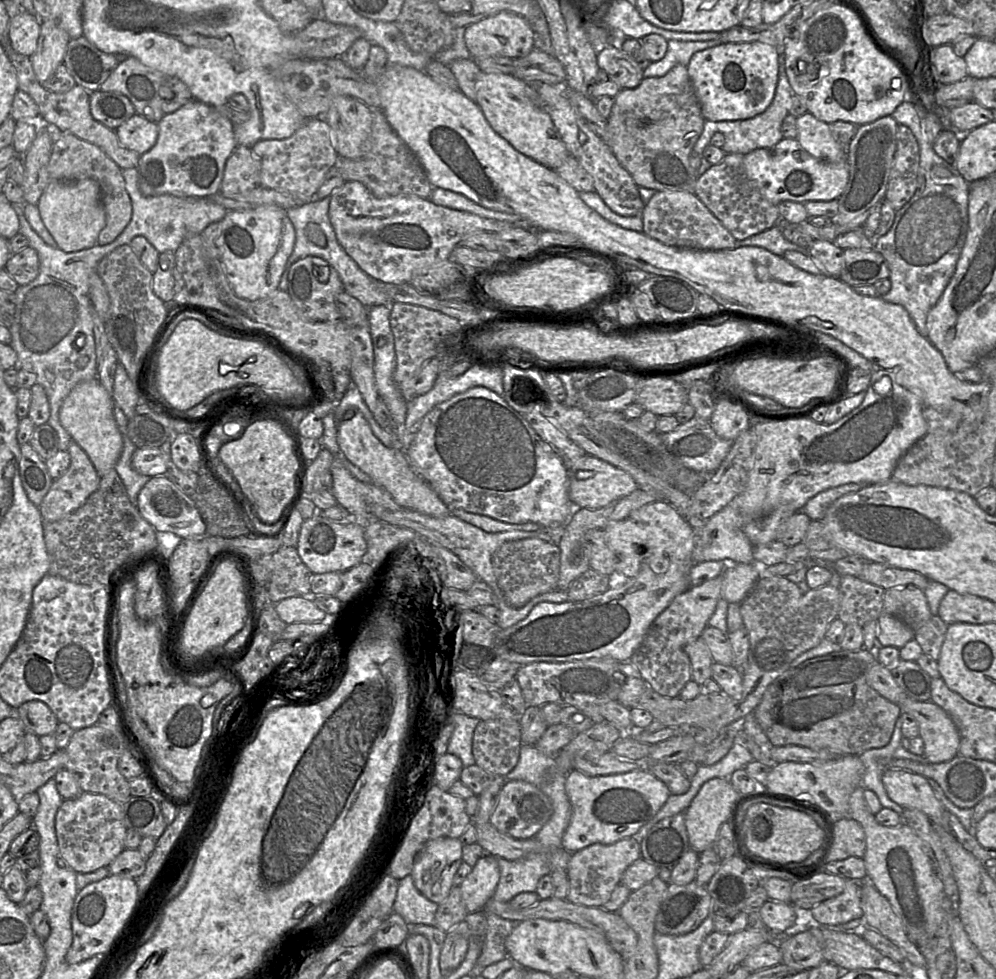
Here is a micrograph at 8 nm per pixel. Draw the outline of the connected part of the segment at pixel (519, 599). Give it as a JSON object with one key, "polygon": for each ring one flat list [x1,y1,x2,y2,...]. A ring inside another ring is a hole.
{"polygon":[[539,538,507,541,493,553,492,567,508,605,520,608,539,594,557,590,560,549,555,544]]}

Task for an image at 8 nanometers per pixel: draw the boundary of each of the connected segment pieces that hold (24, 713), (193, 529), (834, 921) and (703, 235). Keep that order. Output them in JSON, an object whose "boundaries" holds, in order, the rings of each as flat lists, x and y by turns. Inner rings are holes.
{"boundaries":[[[31,700,14,709,16,715,25,726,26,730,37,736,54,734,58,726,58,719,51,709,39,700]],[[167,476,151,477,140,490,137,502,141,516,157,532,172,532,181,538,201,537,206,533,206,524,201,518,193,499,183,493]],[[847,879,844,890,810,909,813,918,822,925,842,925,863,917,861,881]],[[657,191,642,211,643,233,662,244,694,250,738,247,738,241,693,192]]]}

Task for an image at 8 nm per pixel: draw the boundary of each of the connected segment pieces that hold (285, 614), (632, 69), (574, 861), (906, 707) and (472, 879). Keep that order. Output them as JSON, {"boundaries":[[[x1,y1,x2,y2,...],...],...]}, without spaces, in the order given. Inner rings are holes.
{"boundaries":[[[295,596,275,604,275,610,287,625,292,623,321,622,328,616,320,610,310,596]],[[606,46,597,50,597,63,621,89,635,88,644,79,644,70,617,47]],[[634,837,621,839,611,845,596,843,572,853,566,871,569,881,566,900,586,907,601,907,620,884,625,870,639,858,640,844]],[[906,697,896,703,902,712,913,715,919,725,919,736,924,741,924,758,932,764,947,762,959,755,960,734,948,713,931,700,922,702]],[[485,854,472,867,471,873,460,885,462,900,468,913,476,912,484,908,486,903,493,897,499,879,500,867,498,858,490,854]]]}

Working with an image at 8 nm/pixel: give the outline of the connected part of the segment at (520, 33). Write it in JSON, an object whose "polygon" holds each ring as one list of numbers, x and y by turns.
{"polygon":[[502,11,463,30,472,57,523,58,534,49,534,32,519,15]]}

